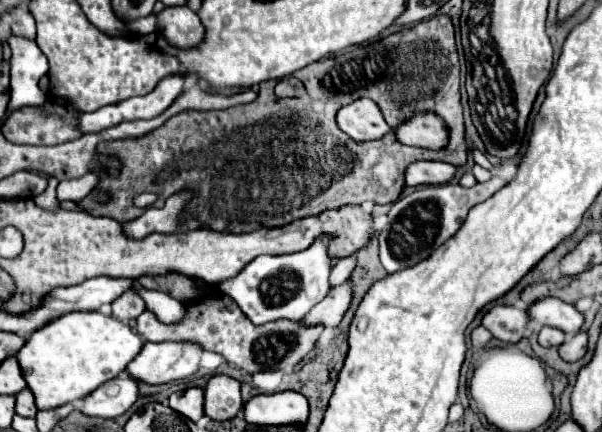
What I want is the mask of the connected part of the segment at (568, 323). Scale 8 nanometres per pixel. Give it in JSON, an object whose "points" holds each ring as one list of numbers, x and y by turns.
{"points":[[543,296,535,300,531,306,527,306,527,314,541,326,559,328,565,334,579,332,583,324,583,316,573,308,573,304,565,304,553,296]]}

